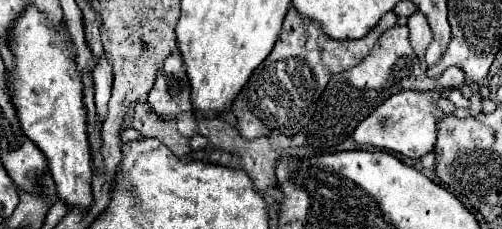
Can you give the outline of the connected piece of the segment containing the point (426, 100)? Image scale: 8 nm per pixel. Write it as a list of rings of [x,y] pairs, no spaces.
[[[429,90],[429,92],[403,92],[395,94],[383,106],[379,106],[371,116],[367,116],[353,134],[353,140],[357,144],[367,144],[385,152],[393,154],[403,154],[407,158],[423,158],[427,152],[433,150],[435,140],[437,140],[437,120],[433,116],[433,106],[439,98],[447,96],[457,108],[467,106],[469,100],[461,96],[459,90]]]

